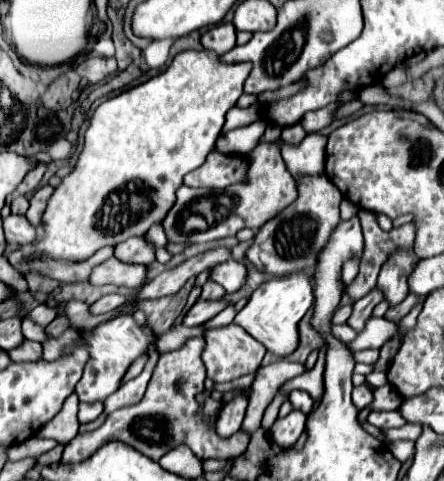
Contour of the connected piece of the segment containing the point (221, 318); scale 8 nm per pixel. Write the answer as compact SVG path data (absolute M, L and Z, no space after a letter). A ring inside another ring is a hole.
M228 306L224 312L220 312L216 318L212 318L208 324L204 324L204 328L210 330L210 328L218 328L218 326L228 326L234 320L234 316L236 316L234 306Z

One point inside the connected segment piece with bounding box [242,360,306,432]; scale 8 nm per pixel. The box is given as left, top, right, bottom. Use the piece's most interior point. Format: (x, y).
(270, 378)

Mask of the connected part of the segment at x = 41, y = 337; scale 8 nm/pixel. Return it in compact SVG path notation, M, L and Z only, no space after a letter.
M24 316L24 336L30 338L30 340L38 340L38 342L44 342L46 340L44 328L38 326L36 322L32 322L28 316Z

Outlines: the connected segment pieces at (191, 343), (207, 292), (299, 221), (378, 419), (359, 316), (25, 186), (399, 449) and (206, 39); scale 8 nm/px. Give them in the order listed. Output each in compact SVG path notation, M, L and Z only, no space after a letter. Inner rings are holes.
M194 336L188 338L186 344L180 350L174 352L166 352L160 354L152 378L148 382L146 394L138 404L132 404L128 408L120 408L116 412L112 412L106 422L94 430L94 432L84 432L78 434L72 442L66 444L62 462L80 462L86 460L88 456L92 456L102 444L108 444L112 440L120 440L130 444L132 448L136 448L138 452L142 452L144 456L152 458L152 460L160 460L170 448L178 446L178 444L188 444L190 450L200 458L200 460L208 460L208 458L236 458L242 456L246 452L246 446L250 442L250 436L244 432L236 432L230 438L220 438L214 430L214 424L206 424L204 416L216 416L220 402L212 400L210 396L206 398L202 416L196 416L198 410L198 402L196 402L196 394L204 390L204 378L206 378L206 368L202 364L202 352L204 352L204 336ZM178 378L182 380L182 388L176 388Z
M208 280L204 286L202 286L202 294L200 298L202 300L220 300L224 296L224 288L220 288L220 284L216 284L214 280Z
M306 174L298 178L298 192L300 196L294 204L284 208L256 232L246 256L258 270L270 272L274 276L286 276L310 268L316 264L316 256L328 242L328 236L332 236L332 228L336 228L340 220L338 206L342 202L342 192L326 176Z
M392 410L392 412L370 412L368 414L368 422L378 426L378 428L400 428L406 424L404 416L400 416L400 410Z
M376 288L368 292L364 298L356 300L352 306L352 316L348 318L348 326L352 326L356 332L362 332L366 320L372 316L372 310L380 300L382 300L382 294Z
M40 164L40 166L36 166L32 172L28 172L26 178L22 180L22 184L16 188L16 194L28 194L28 192L32 192L32 190L40 184L40 180L42 180L42 176L44 176L44 170L46 170L46 166Z
M396 440L396 442L390 444L390 452L394 456L398 456L400 462L406 462L414 454L414 442L410 442L410 440Z
M216 24L202 34L202 46L212 54L224 54L236 46L236 28L234 24Z

